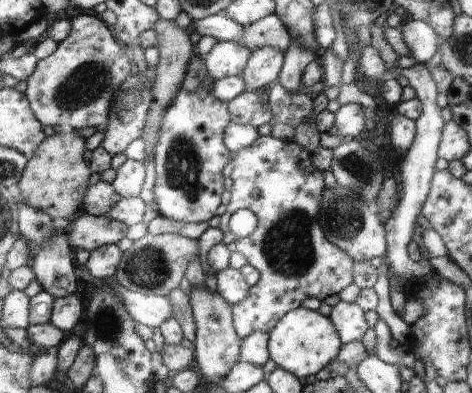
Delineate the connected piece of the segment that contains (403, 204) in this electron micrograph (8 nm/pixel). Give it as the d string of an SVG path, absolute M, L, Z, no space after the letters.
M425 64L403 68L403 75L407 78L408 85L415 91L416 98L423 102L423 111L415 120L416 138L401 161L402 181L400 183L399 203L393 209L393 217L387 223L384 223L384 227L385 231L388 232L389 241L389 255L386 255L385 261L388 267L391 267L391 273L405 281L413 278L423 279L432 270L429 261L425 258L421 261L409 259L407 245L413 241L417 217L420 216L421 208L430 192L435 162L439 158L438 147L445 122L441 117L441 108L437 105L438 87L431 73L425 69Z

